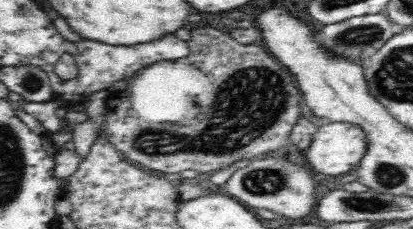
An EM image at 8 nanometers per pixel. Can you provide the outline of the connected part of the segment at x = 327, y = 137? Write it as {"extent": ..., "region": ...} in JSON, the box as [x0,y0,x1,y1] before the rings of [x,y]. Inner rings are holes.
{"extent":[306,121,369,176],"region":[[[334,121],[318,128],[314,140],[308,148],[306,160],[313,170],[329,176],[341,176],[351,172],[361,164],[369,145],[368,133],[360,123],[353,121]]]}

